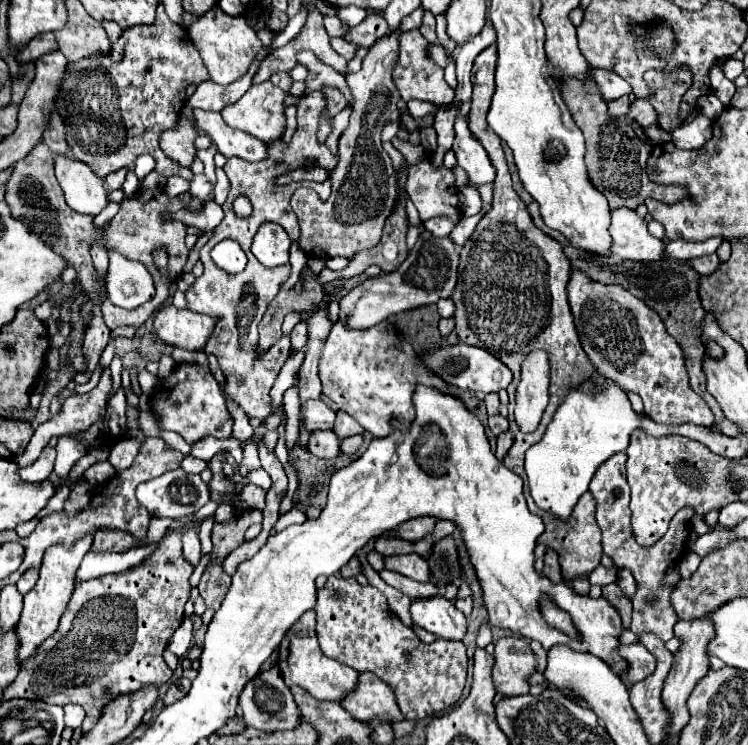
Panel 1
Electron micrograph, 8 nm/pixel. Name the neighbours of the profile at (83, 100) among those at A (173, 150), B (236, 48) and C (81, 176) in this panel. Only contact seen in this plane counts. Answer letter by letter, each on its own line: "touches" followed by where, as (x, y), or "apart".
A: touches (164, 152)
B: touches (198, 51)
C: touches (87, 166)

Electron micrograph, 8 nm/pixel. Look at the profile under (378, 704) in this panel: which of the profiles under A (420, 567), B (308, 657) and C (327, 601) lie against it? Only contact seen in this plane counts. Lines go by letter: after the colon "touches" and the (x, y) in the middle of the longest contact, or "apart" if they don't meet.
A: apart
B: touches (352, 690)
C: touches (389, 686)

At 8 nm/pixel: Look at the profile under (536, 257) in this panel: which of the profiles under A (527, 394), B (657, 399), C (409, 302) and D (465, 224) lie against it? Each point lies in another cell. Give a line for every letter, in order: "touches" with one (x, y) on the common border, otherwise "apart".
A: touches (547, 390)
B: touches (569, 303)
C: touches (458, 273)
D: touches (475, 227)

